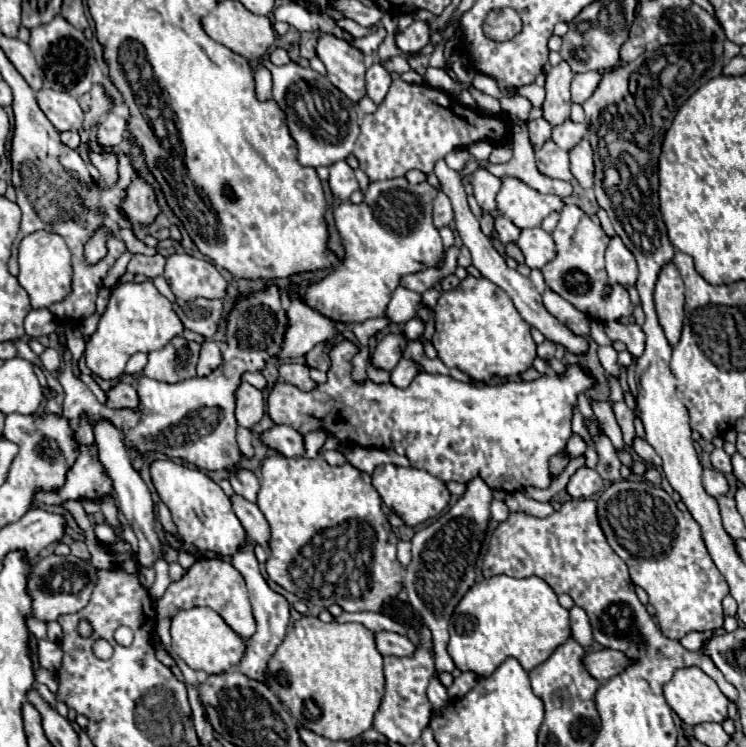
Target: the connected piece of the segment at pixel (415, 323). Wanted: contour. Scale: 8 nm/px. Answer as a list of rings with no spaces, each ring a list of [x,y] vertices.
[[[418,318],[408,320],[406,326],[404,326],[404,338],[406,338],[406,340],[420,340],[422,332],[424,332],[424,324],[422,324],[422,320],[418,320]]]

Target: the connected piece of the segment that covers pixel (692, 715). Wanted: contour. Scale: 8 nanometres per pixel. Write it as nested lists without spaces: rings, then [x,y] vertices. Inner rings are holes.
[[[696,666],[676,670],[672,680],[664,684],[664,698],[666,698],[668,706],[678,714],[678,718],[686,726],[692,726],[692,728],[702,722],[722,722],[726,716],[728,698],[722,694],[718,684]]]

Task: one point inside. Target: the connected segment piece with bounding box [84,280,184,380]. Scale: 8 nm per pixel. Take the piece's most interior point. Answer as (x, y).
(138, 318)

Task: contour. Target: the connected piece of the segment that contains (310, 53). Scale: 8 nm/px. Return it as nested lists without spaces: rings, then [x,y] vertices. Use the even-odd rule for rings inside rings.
[[[319,32],[315,33],[300,33],[299,52],[300,56],[310,60],[316,56],[315,47],[317,45]]]

